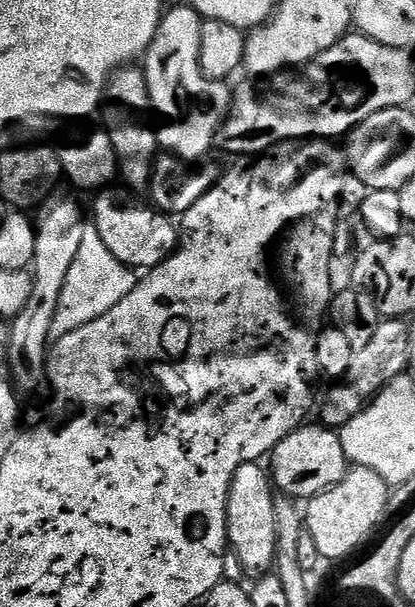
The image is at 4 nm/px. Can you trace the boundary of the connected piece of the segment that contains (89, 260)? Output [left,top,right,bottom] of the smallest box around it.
[50,223,138,342]

